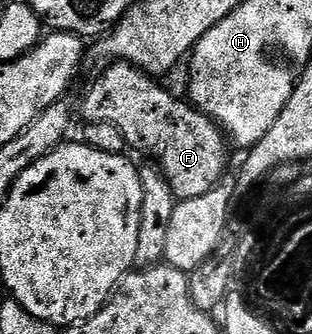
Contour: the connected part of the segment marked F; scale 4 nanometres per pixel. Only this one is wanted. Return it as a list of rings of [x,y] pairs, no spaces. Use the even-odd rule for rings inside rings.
[[[118,61],[112,62],[107,65],[107,68],[96,77],[91,83],[91,88],[83,95],[83,115],[84,120],[87,123],[108,123],[113,125],[121,133],[124,144],[128,148],[132,147],[135,151],[140,151],[143,155],[148,155],[148,160],[153,161],[154,166],[159,168],[160,173],[165,177],[165,181],[169,181],[169,189],[175,194],[176,200],[180,199],[192,199],[193,197],[201,197],[201,193],[209,193],[209,189],[213,189],[217,184],[224,182],[225,176],[223,175],[227,171],[227,147],[229,148],[229,139],[225,134],[222,127],[219,126],[215,120],[210,119],[206,113],[199,110],[198,107],[192,105],[186,98],[178,99],[175,95],[170,95],[165,88],[162,87],[162,82],[156,81],[147,75],[146,72],[139,70],[139,68],[134,67],[131,63],[120,63]]]

